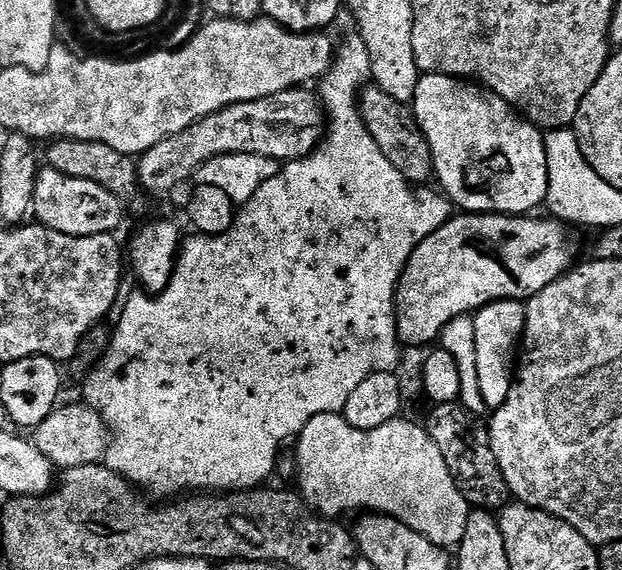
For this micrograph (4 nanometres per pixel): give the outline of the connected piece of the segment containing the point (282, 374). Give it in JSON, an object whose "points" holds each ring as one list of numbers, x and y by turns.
{"points":[[352,29,352,32,350,32,350,33,349,33,349,35,348,35,348,36,346,36,346,37,345,37,345,39,344,39,344,40,342,40,342,41,341,41,341,43,340,43,340,40,339,40,339,43,338,43,338,46,337,46,337,47,336,47,336,48,335,48,335,51,334,51,334,58,333,58,333,60,332,60,332,64,331,64,331,65,330,65,330,69,329,69,329,70,328,70,328,72,327,72,327,73,326,73,326,74,324,74,324,77,323,77,323,79,321,79,321,80,319,80,319,83,318,83,318,98,319,98,319,100,320,100,320,102,321,102,321,104,322,104,322,106,323,106,323,108,324,108,324,110,325,110,325,112,326,112,326,119,327,119,327,123,326,123,326,134,325,134,325,136,324,136,324,138,323,138,323,139,321,139,321,141,320,141,320,146,319,146,319,147,317,147,317,148,316,148,316,150,315,150,315,151,311,151,311,152,310,152,310,154,309,154,309,155,308,155,308,156,306,156,306,157,305,157,305,158,304,158,304,159,294,159,294,160,291,160,291,161,288,161,288,162,285,162,285,163,284,163,284,164,283,164,283,166,281,166,281,168,280,168,280,171,279,171,279,172,278,172,278,174,277,174,277,175,275,175,275,176,274,176,274,177,270,177,270,181,266,181,266,185,262,185,262,189,258,189,258,193,254,193,254,197,253,197,253,198,252,198,252,200,250,200,250,202,248,202,248,203,246,203,246,204,243,204,243,207,242,207,242,210,241,210,241,211,240,211,240,212,239,212,239,214,237,214,237,217,236,217,236,219,235,219,235,220,234,220,234,221,233,221,233,222,232,222,232,228,231,228,231,229,230,229,230,230,228,230,228,231,227,231,227,232,226,232,226,233,222,233,222,234,221,234,221,235,201,235,201,234,199,234,199,233,196,233,196,234,193,234,193,236,194,236,194,237,193,237,193,239,188,239,188,238,185,238,185,239,184,239,184,240,183,240,183,243,182,243,182,246,181,246,181,249,180,249,180,254,179,254,179,256,178,256,178,258,177,258,177,260,176,260,176,268,175,268,175,269,174,269,174,273,173,273,173,274,172,274,172,276,171,276,171,277,170,277,170,285,166,285,166,289,165,289,165,290,164,290,164,291,163,291,163,292,162,292,162,293,161,293,161,294,160,294,160,295,158,295,158,296,155,296,155,297,153,297,153,296,151,296,151,295,149,295,149,294,147,294,147,293,133,293,133,294,132,294,132,296,131,296,131,297,130,297,130,301,129,301,129,302,128,302,128,304,127,304,127,305,126,305,126,313,122,313,122,317,121,317,121,318,120,318,120,319,117,319,117,320,115,320,115,323,114,323,114,330,113,330,113,333,112,333,112,341,111,341,111,343,109,343,109,345,108,345,108,352,106,352,106,353,105,353,105,355,104,355,104,359,103,359,103,361,102,361,102,362,101,362,101,363,99,363,99,365,97,365,97,367,96,367,96,368,94,368,94,370,92,370,92,373,91,373,91,375,89,375,89,376,88,376,88,378,87,378,87,380,86,380,86,382,85,382,85,383,84,383,84,384,83,384,83,387,84,387,84,386,85,386,85,387,84,387,84,399,83,399,83,402,84,402,84,403,85,403,85,404,87,404,87,406,89,406,89,407,93,407,93,408,94,408,94,409,95,409,95,410,96,410,96,412,97,412,97,413,99,413,99,415,101,415,101,416,102,416,102,417,103,417,103,419,104,419,104,423,105,423,105,424,106,424,106,425,107,425,107,427,108,427,108,430,109,430,109,432,110,432,110,442,109,442,109,445,108,445,108,454,107,454,107,456,106,456,106,466,107,466,107,467,109,467,109,468,110,468,110,470,111,470,111,471,113,471,113,472,114,472,114,473,118,473,118,474,119,474,119,475,120,475,120,476,122,476,122,477,123,477,123,479,126,479,126,480,128,480,128,482,129,482,129,483,131,483,131,484,132,484,132,486,133,486,133,487,135,487,135,488,137,488,137,489,139,489,139,490,140,490,140,491,141,491,141,492,144,492,144,493,147,493,147,494,148,494,148,495,149,495,149,496,152,496,152,495,168,495,168,496,164,496,164,497,180,497,180,496,183,496,183,495,184,495,184,494,185,494,185,493,235,493,235,492,237,492,237,491,251,491,251,490,253,490,253,489,256,489,256,488,259,488,259,487,260,487,260,486,261,486,261,485,264,485,264,484,267,484,267,483,264,483,264,482,266,482,266,481,267,481,267,479,268,479,268,478,270,478,270,477,271,477,271,475,274,475,274,472,275,472,275,471,276,471,276,470,277,470,277,467,278,467,278,454,277,454,277,455,276,455,276,450,278,450,278,449,279,449,279,447,280,447,280,446,282,446,282,445,283,445,283,443,284,443,284,442,286,442,286,441,287,441,287,439,289,439,289,441,292,441,292,440,295,440,295,439,296,439,296,438,297,438,297,436,299,436,299,433,300,433,300,430,301,430,301,429,303,429,303,427,305,427,305,425,307,425,307,424,308,424,308,423,309,423,309,422,310,422,310,421,311,421,311,420,312,420,312,419,313,419,313,418,314,418,314,417,318,417,318,416,319,416,319,415,335,415,335,414,337,414,337,413,340,413,340,412,343,412,343,410,344,410,344,406,345,406,345,405,346,405,346,401,350,401,350,393,354,393,354,389,358,389,358,385,362,385,362,381,366,381,366,377,370,377,370,376,371,376,371,375,373,375,373,374,374,374,374,373,378,373,378,372,379,372,379,371,392,371,392,370,393,370,393,368,395,368,395,366,394,366,394,365,395,365,395,363,396,363,396,362,398,362,398,361,399,361,399,359,400,359,400,351,401,351,401,352,402,352,402,347,401,347,401,344,400,344,400,343,399,343,399,342,398,342,398,340,397,340,397,337,396,337,396,286,397,286,397,285,398,285,398,284,399,284,399,283,400,283,400,278,401,278,401,277,402,277,402,273,403,273,403,272,404,272,404,266,406,266,406,265,407,265,407,264,408,264,408,262,409,262,409,261,410,261,410,253,414,253,414,249,418,249,418,245,419,245,419,244,420,244,420,243,421,243,421,242,422,242,422,241,426,241,426,237,430,237,430,233,434,233,434,232,435,232,435,231,436,231,436,230,438,230,438,229,439,229,439,227,440,227,440,226,442,226,442,224,444,224,444,223,446,223,446,222,448,222,448,220,449,220,449,219,451,219,451,218,453,218,453,215,454,215,454,207,453,207,453,204,452,204,452,203,451,203,451,202,449,202,449,200,448,200,448,199,447,199,447,198,445,198,445,196,444,196,444,195,443,195,443,194,440,194,440,193,435,193,435,194,436,194,436,195,424,195,424,196,422,196,422,197,421,197,421,199,419,199,419,197,418,197,418,196,416,196,416,195,415,195,415,193,414,193,414,192,412,192,412,191,415,191,415,190,413,190,413,188,412,188,412,187,411,187,411,186,410,186,410,184,409,184,409,182,408,182,408,180,407,180,407,179,404,179,404,178,403,178,403,177,402,177,402,173,398,173,398,169,394,169,394,165,390,165,390,161,386,161,386,157,382,157,382,153,381,153,381,152,380,152,380,150,379,150,379,149,378,149,378,145,374,145,374,137,370,137,370,133,369,133,369,132,368,132,368,130,367,130,367,129,366,129,366,125,365,125,365,124,364,124,364,122,363,122,363,121,362,121,362,117,361,117,361,116,360,116,360,101,359,101,359,98,358,98,358,96,359,96,359,95,360,95,360,94,361,94,361,91,362,91,362,89,363,89,363,88,365,88,365,87,367,87,367,86,369,86,369,83,370,83,370,80,371,80,371,78,372,78,372,62,371,62,371,61,370,61,370,53,369,53,369,52,368,52,368,50,367,50,367,49,366,49,366,41,362,41,362,37,361,37,361,36,360,36,360,32,359,32,359,30,356,30,356,29]]}

